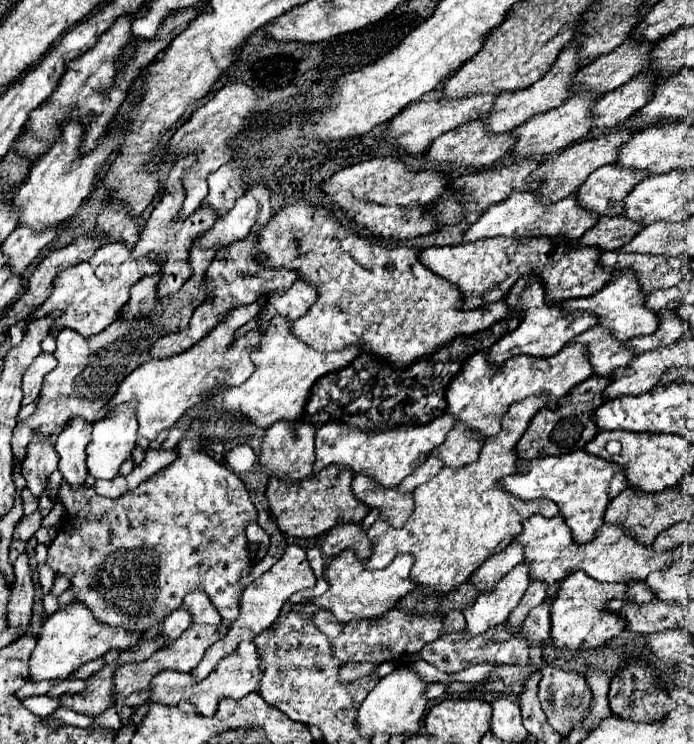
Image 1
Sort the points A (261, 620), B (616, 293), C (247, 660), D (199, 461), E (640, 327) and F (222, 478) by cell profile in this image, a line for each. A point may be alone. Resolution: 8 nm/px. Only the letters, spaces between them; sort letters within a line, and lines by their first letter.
A
B E
C
D F

